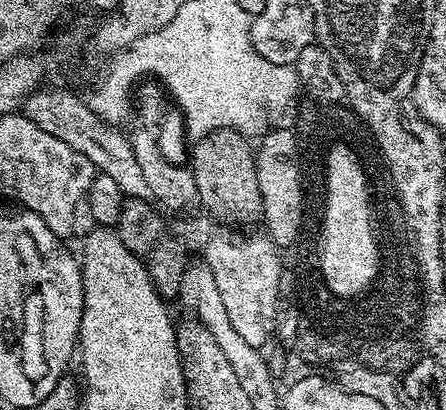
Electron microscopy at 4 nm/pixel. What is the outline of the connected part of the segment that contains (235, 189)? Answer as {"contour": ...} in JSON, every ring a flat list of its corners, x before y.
{"contour":[[222,127,194,140,189,166,196,182,198,202,207,206,206,214,220,223,247,223,260,218,263,202,261,189,257,185,255,152,253,143,242,131,233,127]]}

